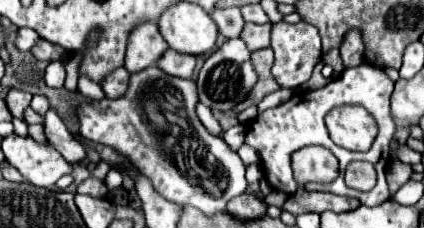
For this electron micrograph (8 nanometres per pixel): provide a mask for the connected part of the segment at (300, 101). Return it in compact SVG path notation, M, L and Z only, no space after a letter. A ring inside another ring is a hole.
M361 64L357 68L347 68L343 70L343 74L337 80L331 80L327 86L319 88L319 90L311 90L309 94L299 92L293 94L293 98L281 106L269 108L265 112L257 116L253 124L248 128L245 136L245 142L251 144L263 158L263 166L265 166L265 176L269 180L269 184L275 190L293 194L297 190L297 182L291 174L291 154L303 146L309 144L317 144L317 146L325 146L329 148L337 160L339 160L339 176L329 182L329 184L317 184L317 182L309 182L305 184L305 190L327 190L333 194L341 194L341 196L351 196L357 198L361 204L365 206L377 206L385 200L389 200L389 190L387 190L387 182L385 182L385 168L387 168L387 160L389 160L389 148L391 148L391 140L395 134L395 120L391 116L390 98L393 92L393 80L387 78L387 74L371 64ZM359 105L363 106L367 111L371 112L371 116L375 116L375 122L378 126L377 138L373 142L373 146L367 152L349 152L343 150L339 146L333 144L333 140L327 134L327 126L325 126L325 116L329 114L329 110L337 108L337 106ZM351 160L367 160L375 166L377 170L377 184L373 190L369 192L359 192L353 188L343 186L343 172L345 166Z

